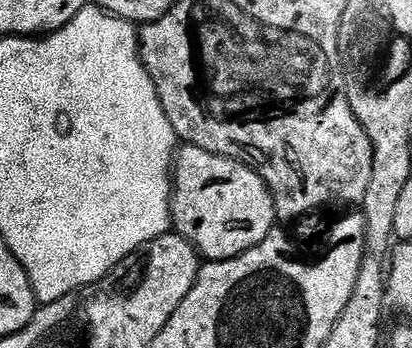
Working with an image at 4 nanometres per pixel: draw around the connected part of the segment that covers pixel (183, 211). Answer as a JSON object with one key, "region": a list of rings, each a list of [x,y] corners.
{"region":[[[185,144],[176,149],[171,183],[172,227],[206,261],[234,260],[242,256],[267,239],[278,223],[268,186],[258,172],[237,160]]]}

